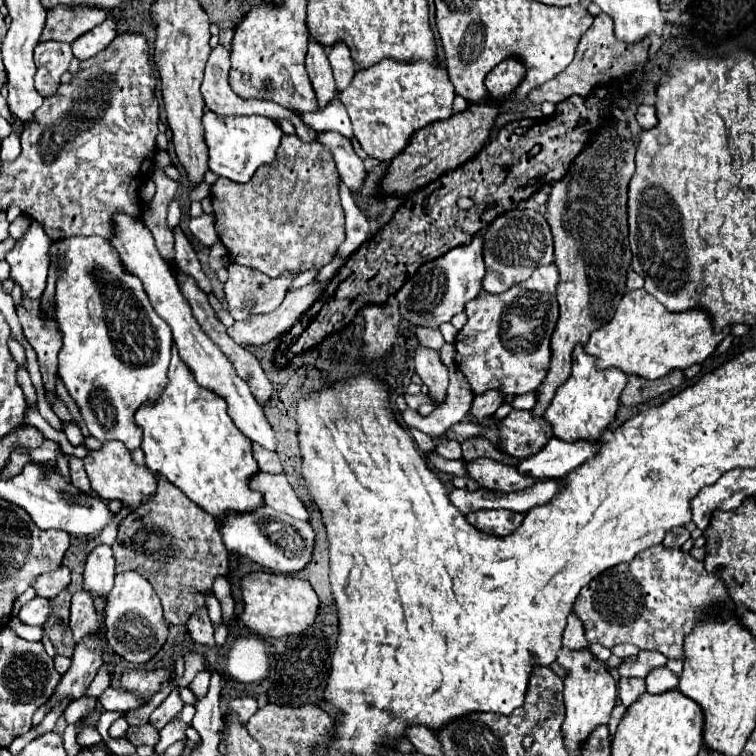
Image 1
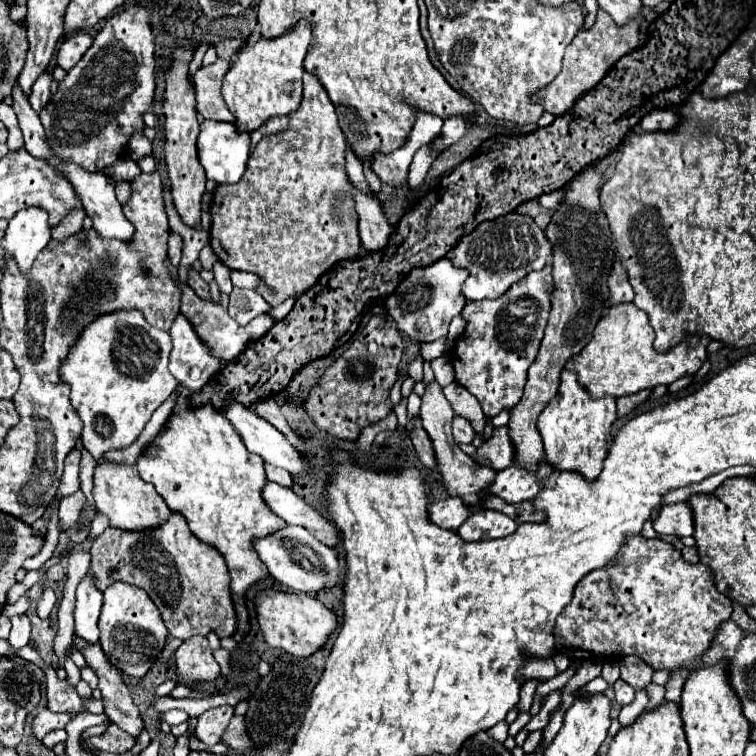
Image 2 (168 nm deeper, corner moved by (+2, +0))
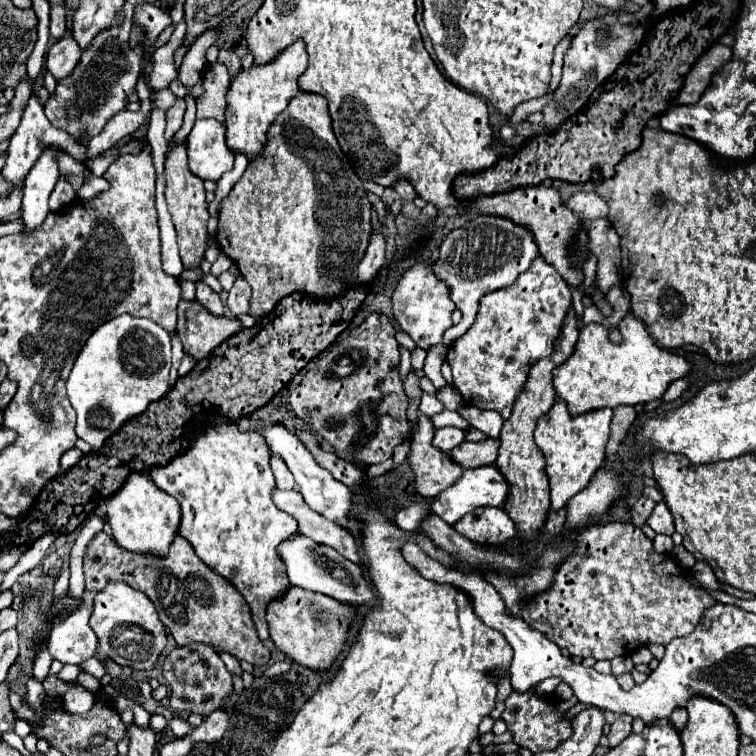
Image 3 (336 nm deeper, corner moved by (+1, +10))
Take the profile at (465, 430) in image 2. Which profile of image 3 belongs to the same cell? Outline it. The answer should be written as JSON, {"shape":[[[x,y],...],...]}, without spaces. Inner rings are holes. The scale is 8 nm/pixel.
{"shape":[[[440,428],[434,436],[434,446],[450,452],[452,448],[456,448],[458,444],[464,442],[464,430],[460,428]]]}

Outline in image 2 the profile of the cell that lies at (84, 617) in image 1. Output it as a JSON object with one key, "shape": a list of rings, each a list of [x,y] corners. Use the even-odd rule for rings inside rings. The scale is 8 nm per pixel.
{"shape":[[[73,638],[75,648],[85,654],[87,664],[97,672],[99,676],[99,690],[103,694],[105,714],[107,718],[117,724],[121,730],[131,734],[133,738],[139,738],[143,730],[143,720],[139,716],[137,706],[131,700],[131,694],[121,678],[121,672],[111,666],[111,662],[105,658],[99,644],[87,646],[79,638]]]}

